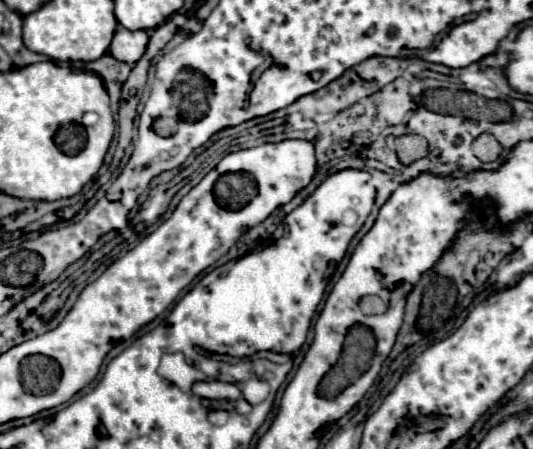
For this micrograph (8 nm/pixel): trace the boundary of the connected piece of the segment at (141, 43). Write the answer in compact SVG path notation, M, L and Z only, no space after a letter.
M118 27L110 43L110 55L118 61L126 61L128 65L134 65L144 55L146 45L148 45L146 31L128 31L124 27Z

